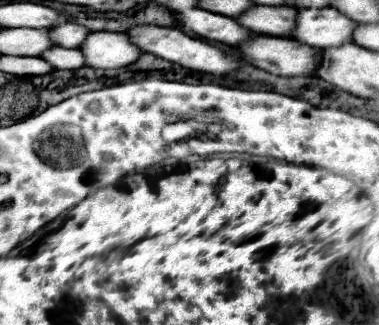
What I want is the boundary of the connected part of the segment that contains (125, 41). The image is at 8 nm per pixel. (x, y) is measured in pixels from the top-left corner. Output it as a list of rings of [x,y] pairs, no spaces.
[[[92,33],[82,43],[80,51],[86,57],[86,65],[94,69],[120,69],[140,59],[140,49],[128,39],[126,33]]]

